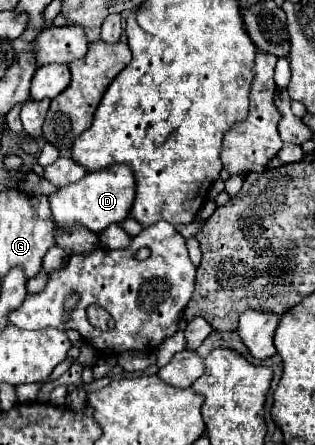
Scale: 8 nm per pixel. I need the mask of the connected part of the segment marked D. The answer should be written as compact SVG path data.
M119 164L105 168L101 172L85 174L79 182L63 186L47 196L57 228L71 230L73 226L83 226L95 234L101 234L111 224L121 224L129 216L133 198L135 198L133 172L129 170L129 166Z

